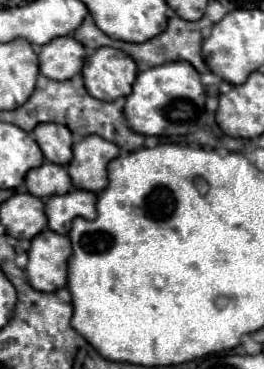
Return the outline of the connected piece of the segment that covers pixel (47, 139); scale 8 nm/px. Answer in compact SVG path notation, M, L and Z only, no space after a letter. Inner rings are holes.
M39 123L33 129L33 137L41 147L47 161L57 165L67 165L73 157L73 135L65 125L57 123Z

